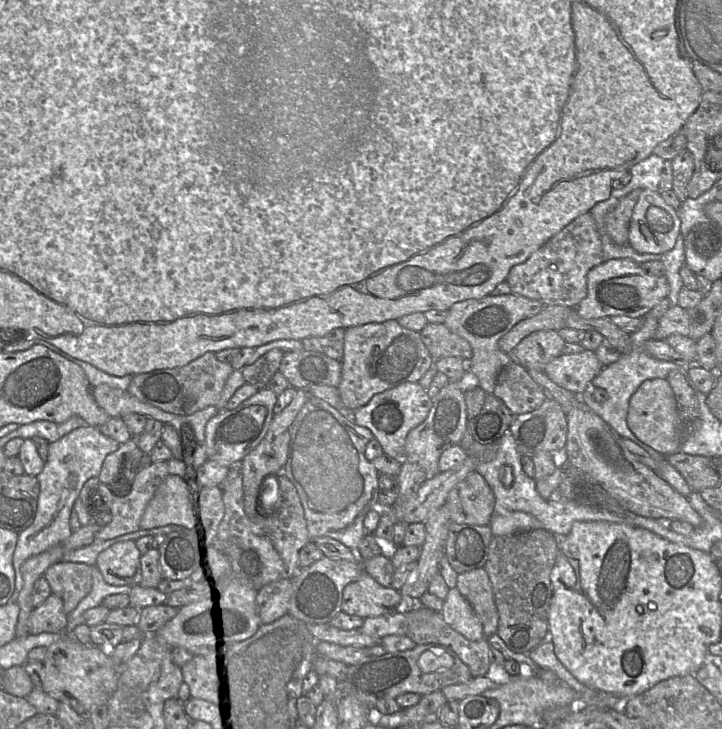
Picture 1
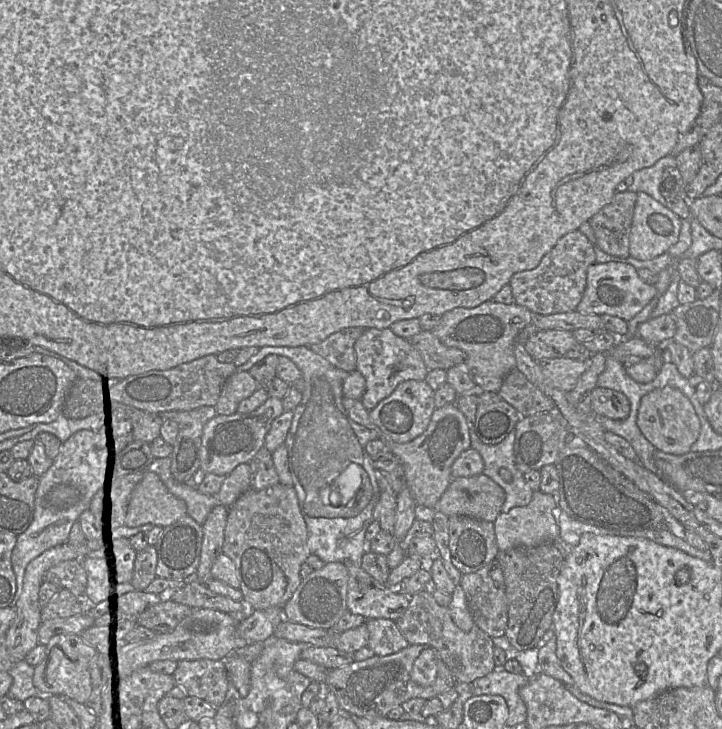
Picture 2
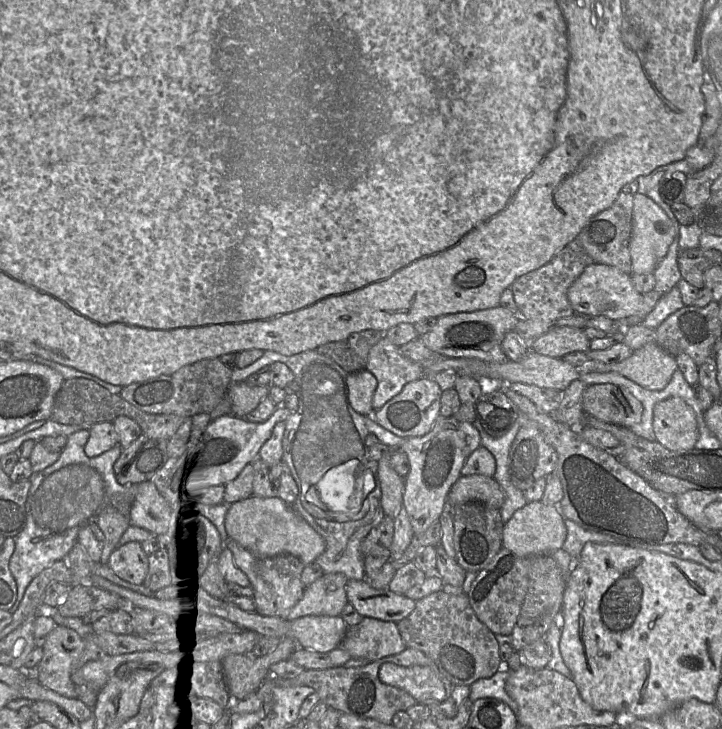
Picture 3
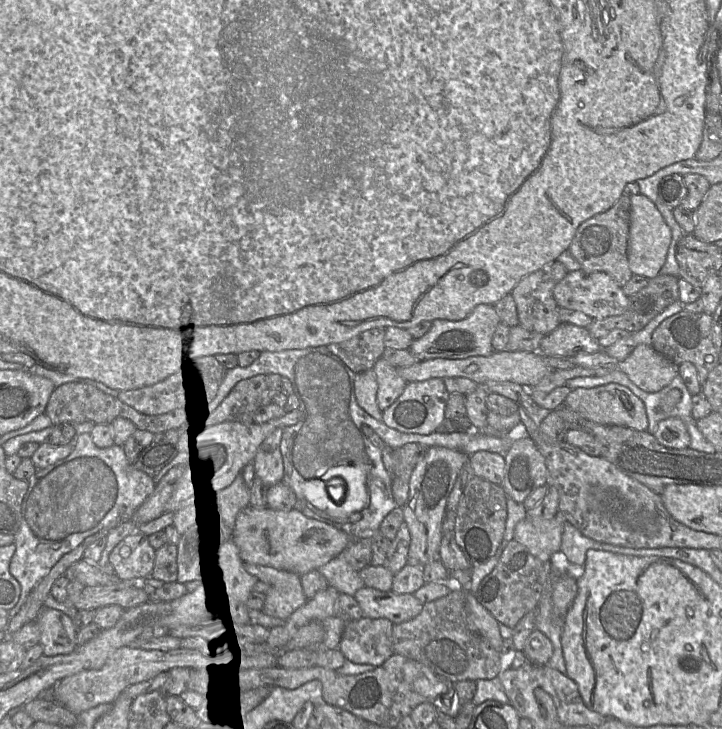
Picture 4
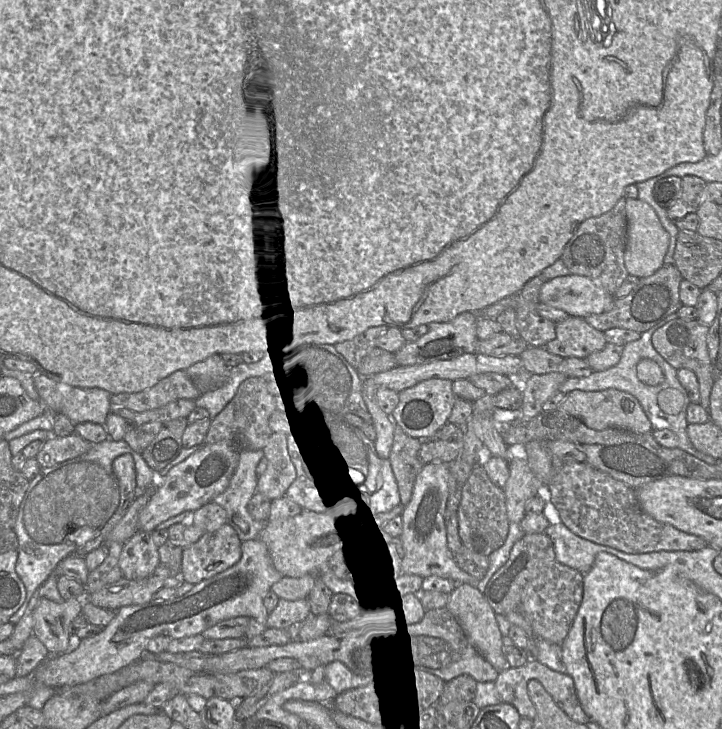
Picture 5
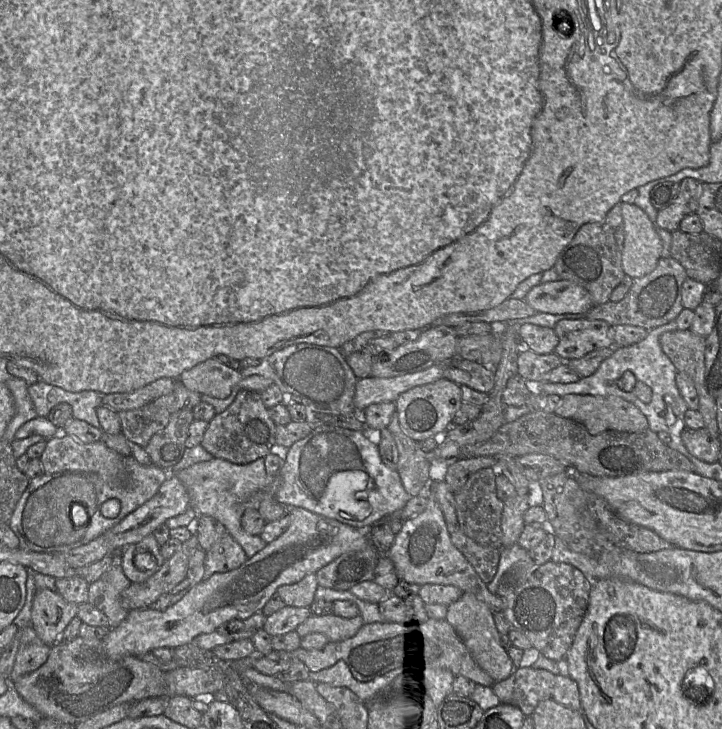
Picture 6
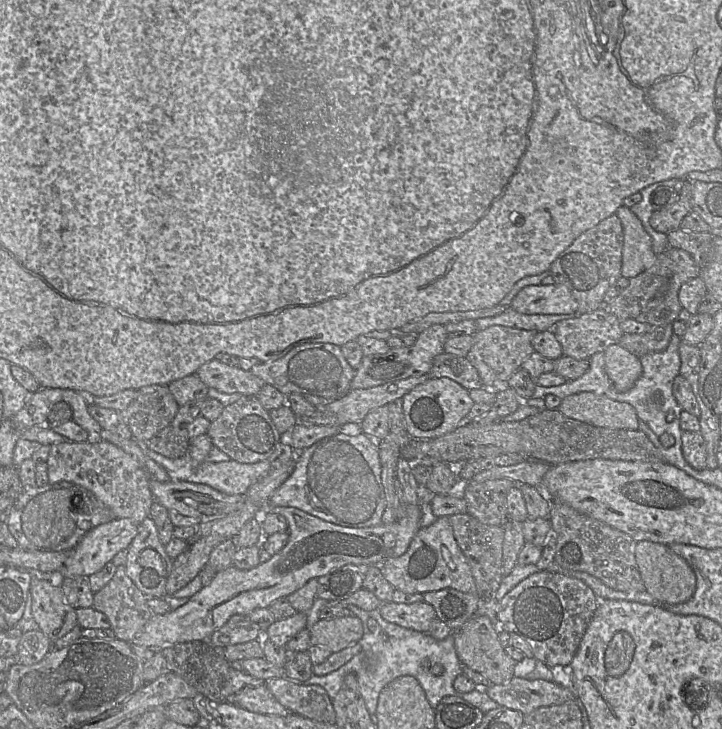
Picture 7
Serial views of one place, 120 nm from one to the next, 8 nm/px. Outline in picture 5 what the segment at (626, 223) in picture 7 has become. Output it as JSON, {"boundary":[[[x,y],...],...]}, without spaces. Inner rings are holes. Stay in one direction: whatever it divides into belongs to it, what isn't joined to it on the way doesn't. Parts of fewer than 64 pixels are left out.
{"boundary":[[[636,198],[626,199],[627,236],[624,263],[630,275],[646,278],[664,265],[664,257],[669,246],[669,234],[662,226],[654,209]]]}

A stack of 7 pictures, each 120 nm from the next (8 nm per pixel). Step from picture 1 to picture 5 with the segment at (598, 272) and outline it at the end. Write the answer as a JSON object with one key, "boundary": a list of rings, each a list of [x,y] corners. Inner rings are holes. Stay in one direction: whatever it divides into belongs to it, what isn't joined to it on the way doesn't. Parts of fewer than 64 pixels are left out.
{"boundary":[[[569,274],[545,281],[539,299],[541,303],[563,310],[569,316],[584,318],[611,310],[615,297],[594,280]]]}

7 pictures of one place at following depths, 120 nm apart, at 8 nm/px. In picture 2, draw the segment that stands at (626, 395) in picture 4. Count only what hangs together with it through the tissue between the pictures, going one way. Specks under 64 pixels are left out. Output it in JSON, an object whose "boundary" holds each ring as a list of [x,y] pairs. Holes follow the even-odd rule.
{"boundary":[[[596,386],[591,394],[592,410],[596,415],[621,420],[630,413],[630,402],[621,392]]]}

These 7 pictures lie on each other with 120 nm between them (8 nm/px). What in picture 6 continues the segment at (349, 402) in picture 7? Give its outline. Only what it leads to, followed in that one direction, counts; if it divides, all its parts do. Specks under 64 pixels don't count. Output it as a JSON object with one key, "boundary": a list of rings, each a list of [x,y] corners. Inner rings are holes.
{"boundary":[[[436,364],[425,370],[390,378],[369,376],[356,383],[354,406],[363,412],[369,405],[395,402],[400,394],[417,386],[433,383],[443,378],[445,364]]]}

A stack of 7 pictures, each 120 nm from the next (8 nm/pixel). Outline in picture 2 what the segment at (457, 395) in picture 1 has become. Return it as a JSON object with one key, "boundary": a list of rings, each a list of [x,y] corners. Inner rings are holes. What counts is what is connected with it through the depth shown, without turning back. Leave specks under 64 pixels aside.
{"boundary":[[[455,403],[436,408],[427,429],[412,441],[396,443],[383,435],[385,448],[400,461],[409,488],[417,506],[437,508],[439,499],[451,480],[451,467],[459,455],[471,448],[469,424]]]}

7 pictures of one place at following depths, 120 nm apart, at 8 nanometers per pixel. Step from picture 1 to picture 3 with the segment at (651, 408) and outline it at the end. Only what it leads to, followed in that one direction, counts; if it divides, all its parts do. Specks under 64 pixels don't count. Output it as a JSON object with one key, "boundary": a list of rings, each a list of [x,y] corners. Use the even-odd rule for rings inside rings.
{"boundary":[[[680,397],[658,402],[653,409],[655,441],[669,450],[691,450],[699,438],[692,408]]]}

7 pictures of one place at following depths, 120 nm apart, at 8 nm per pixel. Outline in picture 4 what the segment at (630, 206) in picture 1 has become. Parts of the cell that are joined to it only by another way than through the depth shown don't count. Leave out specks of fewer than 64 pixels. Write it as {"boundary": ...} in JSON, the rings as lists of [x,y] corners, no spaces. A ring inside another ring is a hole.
{"boundary":[[[622,195],[610,209],[589,218],[578,227],[568,251],[584,272],[605,272],[623,287],[633,274],[628,266],[629,231],[630,198]]]}

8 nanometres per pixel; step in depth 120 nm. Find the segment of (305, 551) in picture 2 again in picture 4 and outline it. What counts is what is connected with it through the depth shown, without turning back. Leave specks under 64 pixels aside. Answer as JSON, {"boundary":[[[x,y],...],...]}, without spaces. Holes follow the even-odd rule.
{"boundary":[[[245,562],[245,568],[269,586],[262,610],[265,614],[287,620],[307,602],[300,575],[250,562]]]}

